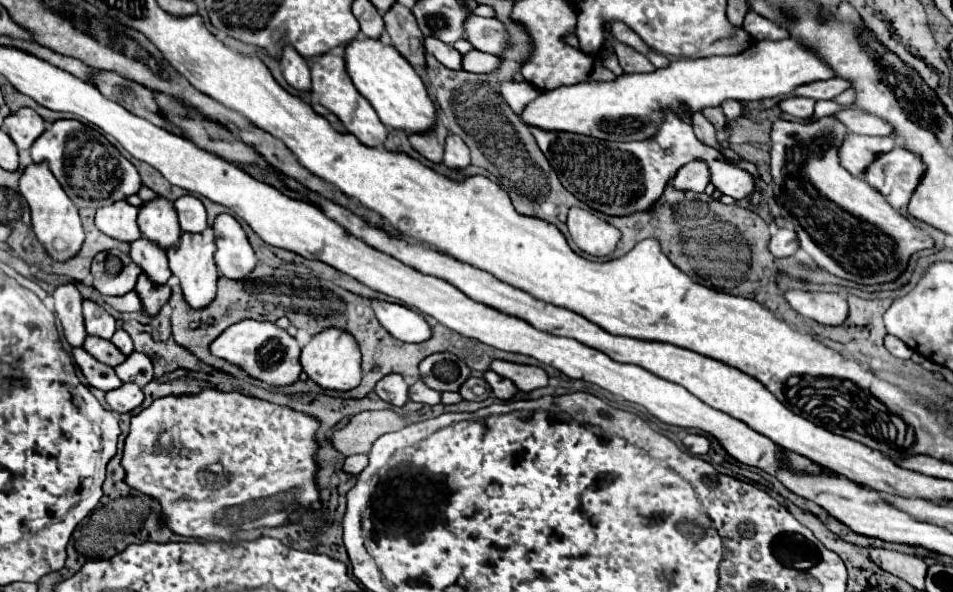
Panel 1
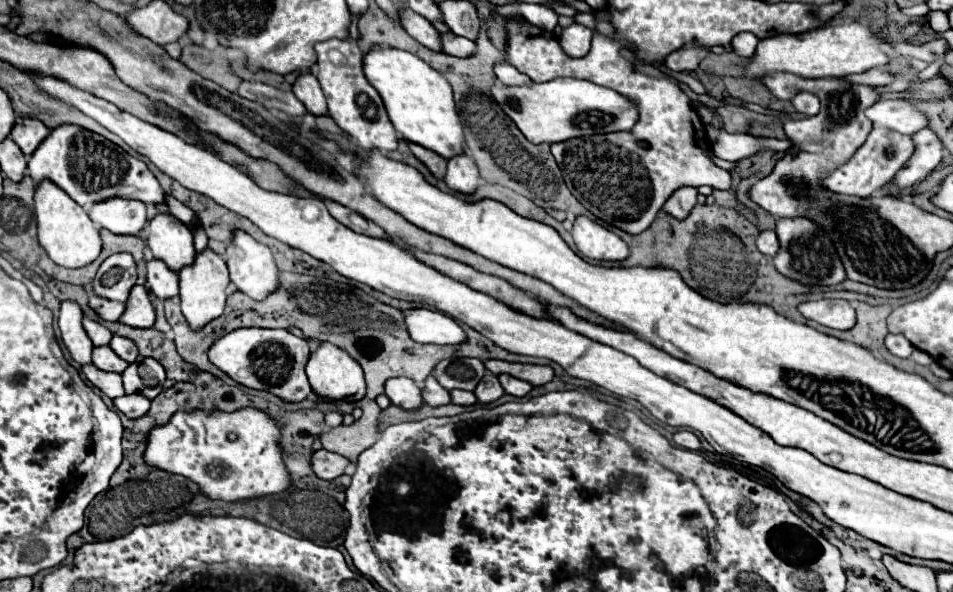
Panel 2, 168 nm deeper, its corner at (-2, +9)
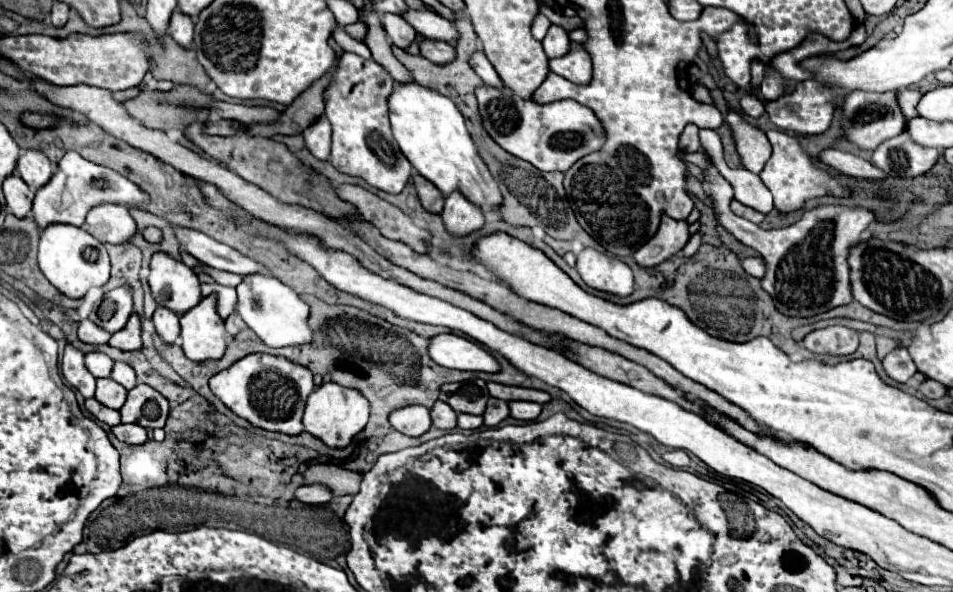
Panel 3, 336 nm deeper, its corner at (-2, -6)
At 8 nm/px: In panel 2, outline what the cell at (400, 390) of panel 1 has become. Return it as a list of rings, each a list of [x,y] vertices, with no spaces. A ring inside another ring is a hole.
[[[390,378],[386,380],[386,396],[392,404],[412,410],[422,404],[420,386],[410,378]]]

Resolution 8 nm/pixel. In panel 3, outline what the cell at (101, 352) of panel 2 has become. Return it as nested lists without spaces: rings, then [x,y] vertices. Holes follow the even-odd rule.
[[[110,377],[100,379],[98,387],[96,387],[96,399],[108,409],[120,411],[124,401],[126,401],[126,389],[122,389],[122,385],[114,383]]]

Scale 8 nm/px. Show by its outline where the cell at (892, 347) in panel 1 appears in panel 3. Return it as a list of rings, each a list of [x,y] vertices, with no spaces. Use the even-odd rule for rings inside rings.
[[[898,347],[892,353],[888,353],[886,359],[882,361],[882,365],[884,365],[886,375],[892,377],[896,383],[906,383],[916,373],[914,361],[910,359],[908,349],[904,349],[904,347]]]

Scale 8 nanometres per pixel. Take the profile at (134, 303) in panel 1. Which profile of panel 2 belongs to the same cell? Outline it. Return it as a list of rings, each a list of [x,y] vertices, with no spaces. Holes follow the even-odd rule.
[[[92,294],[90,296],[90,306],[104,318],[104,320],[118,320],[126,308],[124,302],[116,302],[116,300],[106,300],[102,296]]]

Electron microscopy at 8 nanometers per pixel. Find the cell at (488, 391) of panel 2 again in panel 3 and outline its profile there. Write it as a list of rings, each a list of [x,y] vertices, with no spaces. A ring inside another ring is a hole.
[[[490,397],[490,399],[488,399],[488,407],[486,407],[486,411],[484,411],[484,425],[486,425],[486,427],[496,427],[496,425],[500,425],[504,419],[508,419],[508,415],[510,415],[508,403]]]

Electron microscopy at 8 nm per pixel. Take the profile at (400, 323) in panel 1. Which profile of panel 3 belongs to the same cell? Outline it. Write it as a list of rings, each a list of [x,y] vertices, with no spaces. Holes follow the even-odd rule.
[[[438,335],[430,339],[428,347],[430,357],[448,369],[460,369],[460,371],[486,371],[486,373],[498,373],[500,363],[496,357],[486,351],[480,343],[458,337],[458,335]]]

